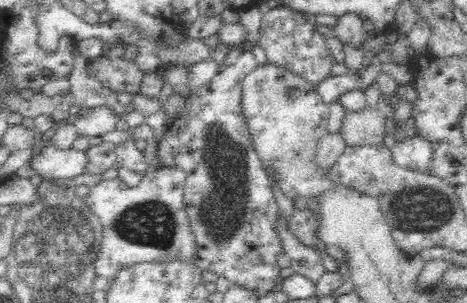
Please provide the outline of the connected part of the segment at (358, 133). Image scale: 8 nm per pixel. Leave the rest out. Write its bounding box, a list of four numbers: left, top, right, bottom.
[339,105,385,146]

